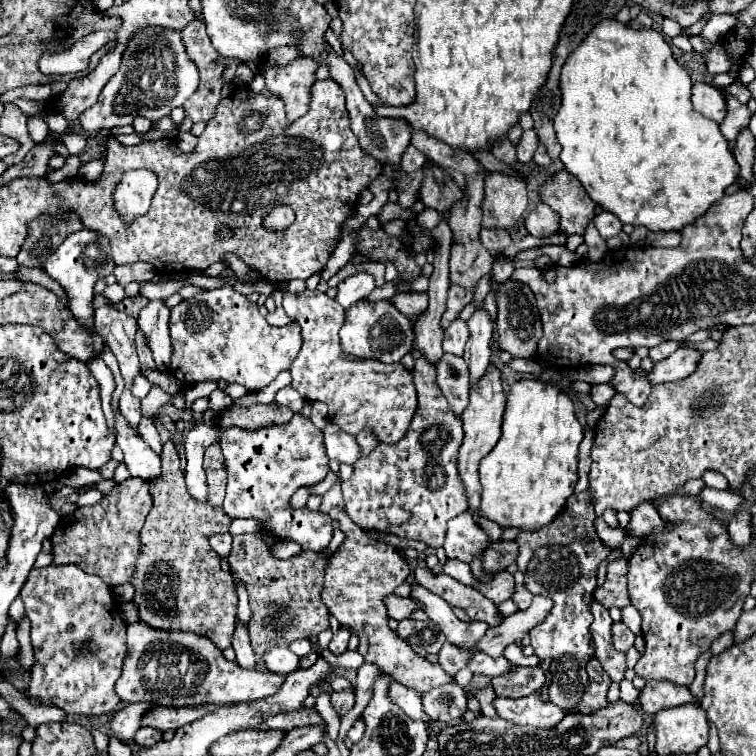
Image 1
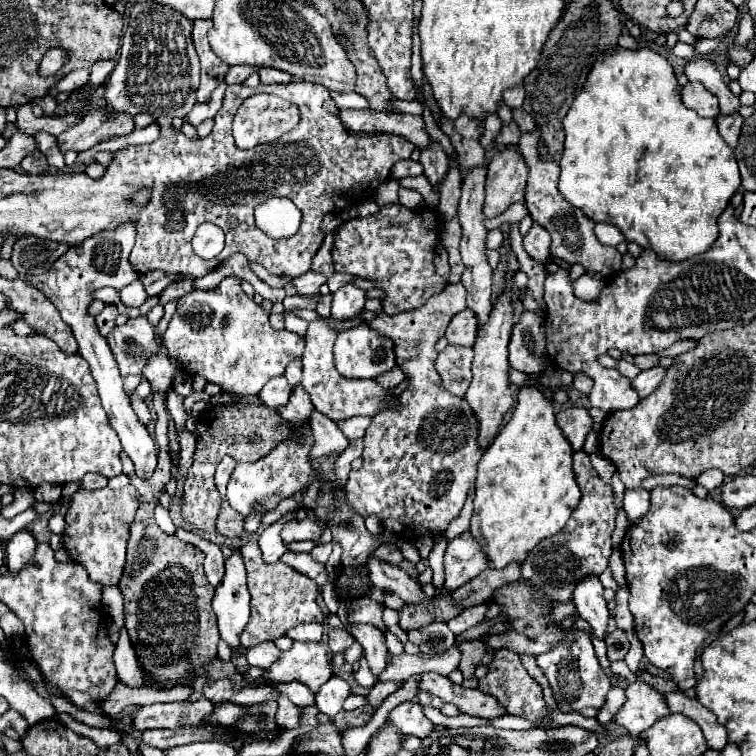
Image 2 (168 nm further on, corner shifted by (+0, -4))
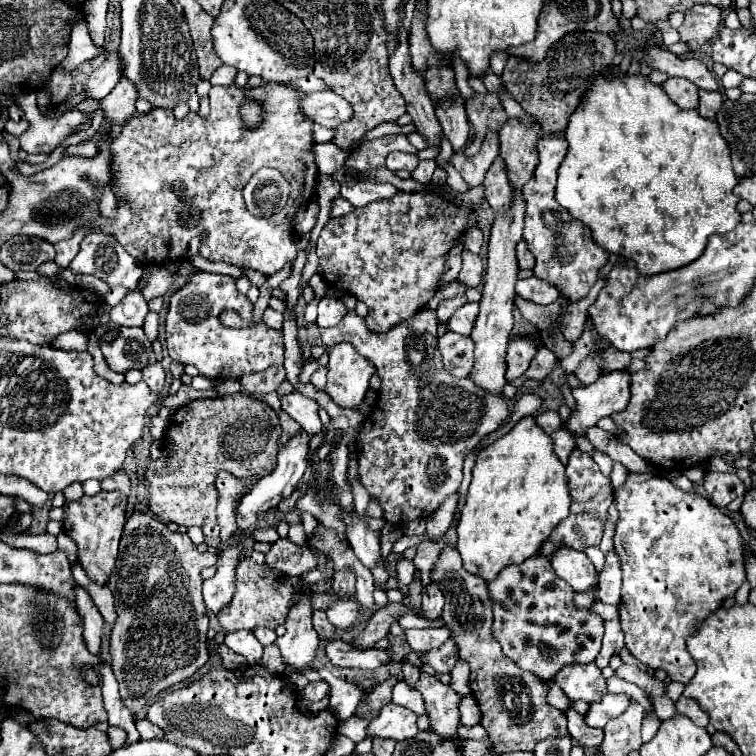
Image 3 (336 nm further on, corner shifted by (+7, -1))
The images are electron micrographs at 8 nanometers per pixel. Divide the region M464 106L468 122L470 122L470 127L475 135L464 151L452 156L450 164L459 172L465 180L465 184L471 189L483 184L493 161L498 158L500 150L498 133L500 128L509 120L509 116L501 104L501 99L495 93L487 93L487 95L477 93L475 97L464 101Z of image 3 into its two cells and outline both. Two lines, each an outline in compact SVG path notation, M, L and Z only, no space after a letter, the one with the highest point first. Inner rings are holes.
M477 93L475 97L464 101L464 106L468 122L475 134L465 147L464 155L473 156L481 149L489 131L499 133L500 128L509 120L509 116L495 93Z
M489 131L479 152L473 156L464 155L464 151L455 153L450 159L450 164L463 177L469 189L476 188L485 181L493 161L498 158L499 150L498 133Z

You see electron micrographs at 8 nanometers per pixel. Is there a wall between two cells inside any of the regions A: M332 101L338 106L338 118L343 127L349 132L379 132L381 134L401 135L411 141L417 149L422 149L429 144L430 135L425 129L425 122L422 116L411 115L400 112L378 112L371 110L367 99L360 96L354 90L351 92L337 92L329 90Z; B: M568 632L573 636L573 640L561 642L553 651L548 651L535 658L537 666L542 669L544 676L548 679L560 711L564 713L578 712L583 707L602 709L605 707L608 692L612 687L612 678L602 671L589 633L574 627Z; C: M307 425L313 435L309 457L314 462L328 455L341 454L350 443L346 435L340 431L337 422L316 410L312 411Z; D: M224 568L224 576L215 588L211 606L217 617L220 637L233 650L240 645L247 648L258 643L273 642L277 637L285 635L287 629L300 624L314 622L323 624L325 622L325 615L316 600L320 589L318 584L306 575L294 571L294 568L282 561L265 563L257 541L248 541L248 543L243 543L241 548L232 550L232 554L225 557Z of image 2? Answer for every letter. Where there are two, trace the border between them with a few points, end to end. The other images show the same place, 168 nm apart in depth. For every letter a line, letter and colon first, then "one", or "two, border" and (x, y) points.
A: two, border (338, 108), (353, 108), (368, 108)
B: one
C: one
D: two, border (241, 548), (246, 571), (246, 587), (250, 595), (249, 619), (238, 635), (241, 644)

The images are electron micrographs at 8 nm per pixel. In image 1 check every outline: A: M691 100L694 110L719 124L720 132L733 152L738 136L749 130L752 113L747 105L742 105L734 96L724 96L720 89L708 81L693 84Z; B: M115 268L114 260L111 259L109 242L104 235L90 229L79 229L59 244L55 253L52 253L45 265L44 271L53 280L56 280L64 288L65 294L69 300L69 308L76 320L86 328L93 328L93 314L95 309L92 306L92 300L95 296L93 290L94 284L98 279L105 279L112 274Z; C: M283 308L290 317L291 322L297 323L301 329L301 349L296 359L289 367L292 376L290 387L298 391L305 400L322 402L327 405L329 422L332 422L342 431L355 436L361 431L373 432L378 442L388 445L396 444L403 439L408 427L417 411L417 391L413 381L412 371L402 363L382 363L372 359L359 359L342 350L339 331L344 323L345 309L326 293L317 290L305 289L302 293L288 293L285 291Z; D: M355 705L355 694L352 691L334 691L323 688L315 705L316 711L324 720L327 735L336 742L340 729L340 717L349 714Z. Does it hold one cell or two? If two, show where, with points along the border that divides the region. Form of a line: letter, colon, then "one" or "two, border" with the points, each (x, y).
A: two, border (727, 96), (725, 99), (726, 114), (719, 124)
B: one
C: one
D: two, border (330, 690), (329, 701), (339, 717)

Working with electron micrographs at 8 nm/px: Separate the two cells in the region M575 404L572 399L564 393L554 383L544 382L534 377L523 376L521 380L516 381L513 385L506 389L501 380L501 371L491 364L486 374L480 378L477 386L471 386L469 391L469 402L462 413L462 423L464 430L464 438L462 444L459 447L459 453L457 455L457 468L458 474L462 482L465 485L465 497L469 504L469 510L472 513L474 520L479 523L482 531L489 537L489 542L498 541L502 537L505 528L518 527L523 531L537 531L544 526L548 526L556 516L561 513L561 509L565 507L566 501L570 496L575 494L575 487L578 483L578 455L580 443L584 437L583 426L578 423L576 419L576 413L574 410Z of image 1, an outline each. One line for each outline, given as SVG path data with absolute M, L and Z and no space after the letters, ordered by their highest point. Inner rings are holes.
M491 364L486 374L480 378L477 386L471 386L469 391L469 402L462 413L464 438L459 447L457 455L458 474L465 485L465 497L469 504L469 510L474 520L479 523L482 531L489 537L489 542L498 541L502 537L505 528L502 528L495 521L480 515L479 504L481 504L481 484L479 481L479 465L482 459L494 449L501 437L501 426L503 414L506 408L506 388L501 380L501 371Z
M523 376L521 380L516 381L509 389L506 389L505 394L506 408L503 414L500 440L498 440L494 449L482 459L479 465L479 481L481 484L480 515L487 517L490 521L495 521L495 523L498 523L502 528L518 527L523 531L534 532L544 526L548 526L551 521L561 513L561 509L565 507L568 498L575 494L574 488L578 483L578 447L580 447L580 443L582 443L582 438L584 437L583 426L580 425L578 419L576 419L576 413L574 413L575 404L572 402L572 399L570 399L567 393L564 393L558 386L554 383L552 384L550 381L544 382L536 377Z

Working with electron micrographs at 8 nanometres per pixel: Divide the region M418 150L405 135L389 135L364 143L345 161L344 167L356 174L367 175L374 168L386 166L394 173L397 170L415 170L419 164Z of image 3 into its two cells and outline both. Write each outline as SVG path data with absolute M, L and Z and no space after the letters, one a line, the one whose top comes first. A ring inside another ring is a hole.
M386 135L376 140L371 139L355 149L345 161L344 167L356 174L367 175L367 172L373 171L374 168L384 166L391 152L416 154L418 150L410 144L405 135Z
M391 152L387 156L385 166L394 173L397 170L415 170L419 164L416 154L407 154L406 152Z

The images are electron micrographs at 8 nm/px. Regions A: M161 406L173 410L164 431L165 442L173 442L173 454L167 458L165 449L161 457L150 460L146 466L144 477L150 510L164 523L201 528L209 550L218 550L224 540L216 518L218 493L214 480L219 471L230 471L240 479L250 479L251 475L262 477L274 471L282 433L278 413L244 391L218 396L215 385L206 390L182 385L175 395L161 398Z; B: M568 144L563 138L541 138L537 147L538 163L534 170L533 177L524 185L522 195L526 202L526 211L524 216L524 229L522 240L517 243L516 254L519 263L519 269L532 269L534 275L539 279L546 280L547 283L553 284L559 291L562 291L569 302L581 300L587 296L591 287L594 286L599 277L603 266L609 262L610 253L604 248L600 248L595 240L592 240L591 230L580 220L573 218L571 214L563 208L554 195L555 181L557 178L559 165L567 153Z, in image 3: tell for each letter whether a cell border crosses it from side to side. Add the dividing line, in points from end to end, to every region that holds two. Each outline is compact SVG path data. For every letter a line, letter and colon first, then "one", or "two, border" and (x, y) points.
A: two, border (218, 396), (195, 398), (173, 411)
B: two, border (523, 238), (529, 251), (534, 256), (533, 267)

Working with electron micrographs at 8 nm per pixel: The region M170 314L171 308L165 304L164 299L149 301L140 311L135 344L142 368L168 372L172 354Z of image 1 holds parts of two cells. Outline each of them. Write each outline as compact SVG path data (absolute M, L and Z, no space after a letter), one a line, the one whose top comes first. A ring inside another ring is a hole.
M164 299L149 301L140 311L137 320L139 330L142 330L159 372L167 373L171 363L172 344L169 334L169 308Z
M138 329L135 333L135 344L139 363L141 363L142 368L156 370L156 362L154 362L152 350L150 350L150 346L142 330Z

